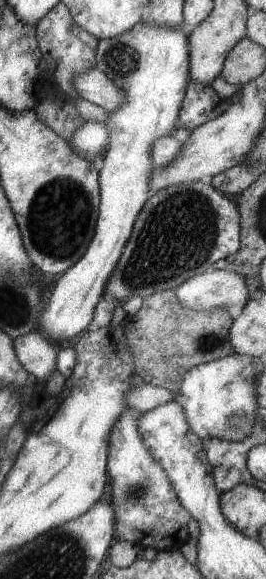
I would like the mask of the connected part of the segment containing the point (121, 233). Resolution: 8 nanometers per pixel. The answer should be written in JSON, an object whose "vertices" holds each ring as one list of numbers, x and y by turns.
{"vertices":[[142,21,130,31,122,33,120,37,100,40,96,47,95,67,106,73,112,83,126,93,126,99,122,101,122,105,118,105,118,109,108,113,108,125,112,129,109,133,108,150,103,161,99,163,99,211,93,238,82,258,56,281,52,295,46,301,46,307,42,309,38,321,38,330,48,339,51,338,50,341,58,343,60,340,70,339,86,330,93,321,94,311,102,301,114,267,118,265,128,237,132,235,134,221,151,197,150,175,155,167,152,161,152,145,158,139,168,137,168,133,174,133,178,128,176,121,190,80,188,53,188,35,180,27,154,27]]}

